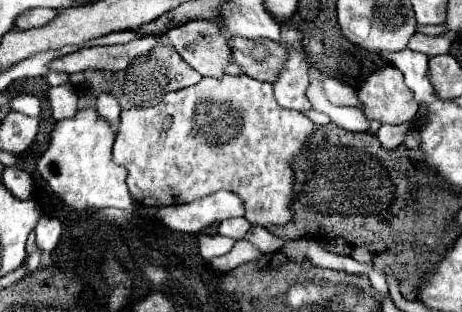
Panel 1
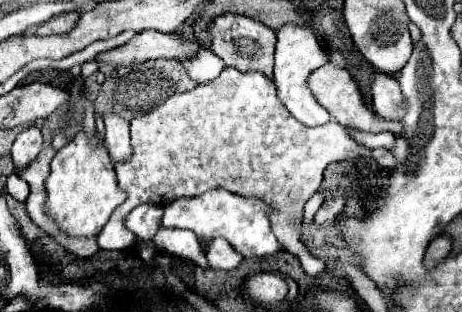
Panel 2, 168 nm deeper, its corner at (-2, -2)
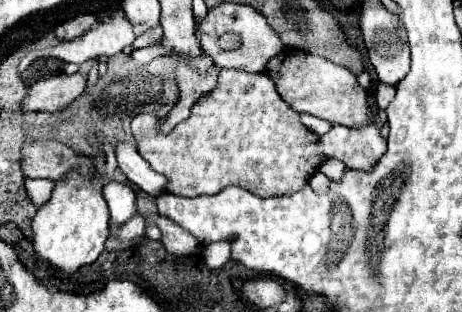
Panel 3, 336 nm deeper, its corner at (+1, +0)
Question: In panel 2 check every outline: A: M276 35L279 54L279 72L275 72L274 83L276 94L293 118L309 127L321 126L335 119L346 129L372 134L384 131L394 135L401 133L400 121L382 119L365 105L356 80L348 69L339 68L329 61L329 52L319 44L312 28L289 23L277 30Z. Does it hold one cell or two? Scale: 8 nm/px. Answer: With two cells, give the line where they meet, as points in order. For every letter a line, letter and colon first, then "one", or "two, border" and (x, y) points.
A: two, border (328, 61), (319, 66), (307, 78), (307, 87), (314, 99), (332, 118)

